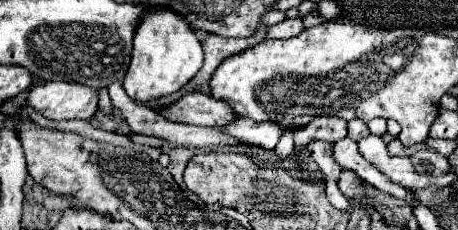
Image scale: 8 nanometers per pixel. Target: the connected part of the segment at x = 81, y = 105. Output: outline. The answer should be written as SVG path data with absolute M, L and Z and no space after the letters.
M69 82L33 86L27 104L49 120L89 120L97 110L97 90Z

